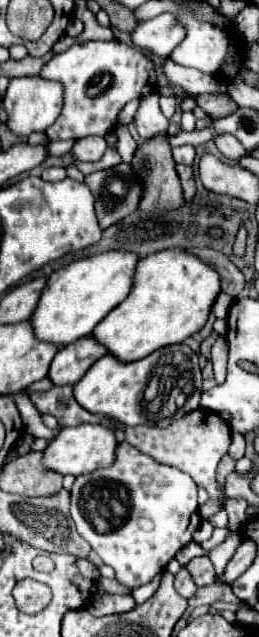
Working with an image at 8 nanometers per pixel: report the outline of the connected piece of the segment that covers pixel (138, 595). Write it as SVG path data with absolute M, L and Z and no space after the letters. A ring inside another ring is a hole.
M162 573L156 575L150 582L132 591L136 605L140 605L148 600L158 589Z

